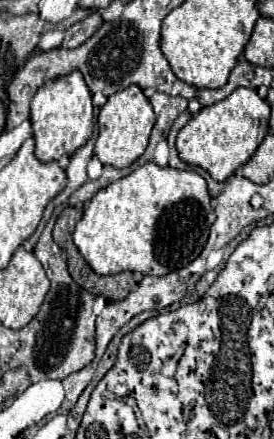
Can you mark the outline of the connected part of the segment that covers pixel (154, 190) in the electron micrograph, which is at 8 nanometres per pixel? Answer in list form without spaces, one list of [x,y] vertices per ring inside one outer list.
[[[145,163],[131,175],[97,191],[97,195],[87,205],[81,221],[75,225],[73,241],[79,253],[85,257],[85,261],[97,275],[115,275],[121,271],[133,271],[141,275],[161,277],[167,275],[169,271],[175,271],[179,265],[187,267],[201,255],[213,221],[215,213],[211,209],[207,183],[199,173]]]

